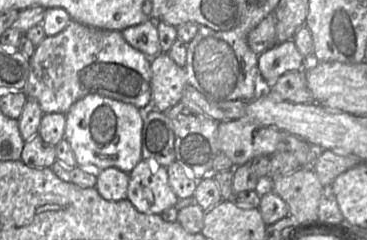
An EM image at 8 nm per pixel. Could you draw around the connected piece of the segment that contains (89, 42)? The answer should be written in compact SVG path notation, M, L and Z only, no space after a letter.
M71 21L55 36L46 36L29 58L24 93L36 101L43 114L66 114L79 99L97 94L132 104L142 113L152 110L151 59L130 46L121 31L98 29Z

